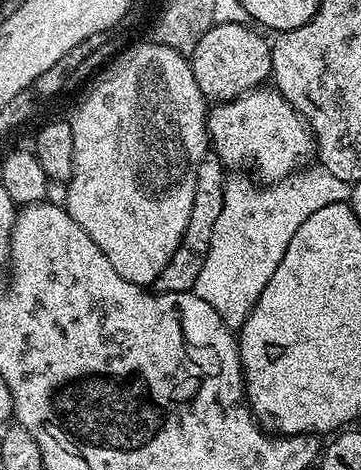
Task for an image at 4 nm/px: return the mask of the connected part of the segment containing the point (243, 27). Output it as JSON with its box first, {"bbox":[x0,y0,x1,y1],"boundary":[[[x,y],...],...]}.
{"bbox":[189,23,271,103],"boundary":[[[216,23],[207,30],[205,37],[201,37],[201,41],[197,41],[189,62],[204,100],[228,103],[271,79],[271,43],[258,33],[263,34],[247,23]]]}

